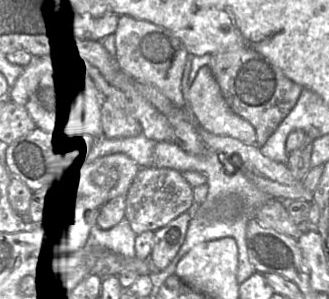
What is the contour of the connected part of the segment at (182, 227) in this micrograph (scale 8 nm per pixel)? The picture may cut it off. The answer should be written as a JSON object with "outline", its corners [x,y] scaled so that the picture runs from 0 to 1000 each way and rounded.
{"outline":[[[565,706],[468,776],[468,816],[453,856],[468,903],[492,906],[532,860],[584,729],[584,706]]]}

